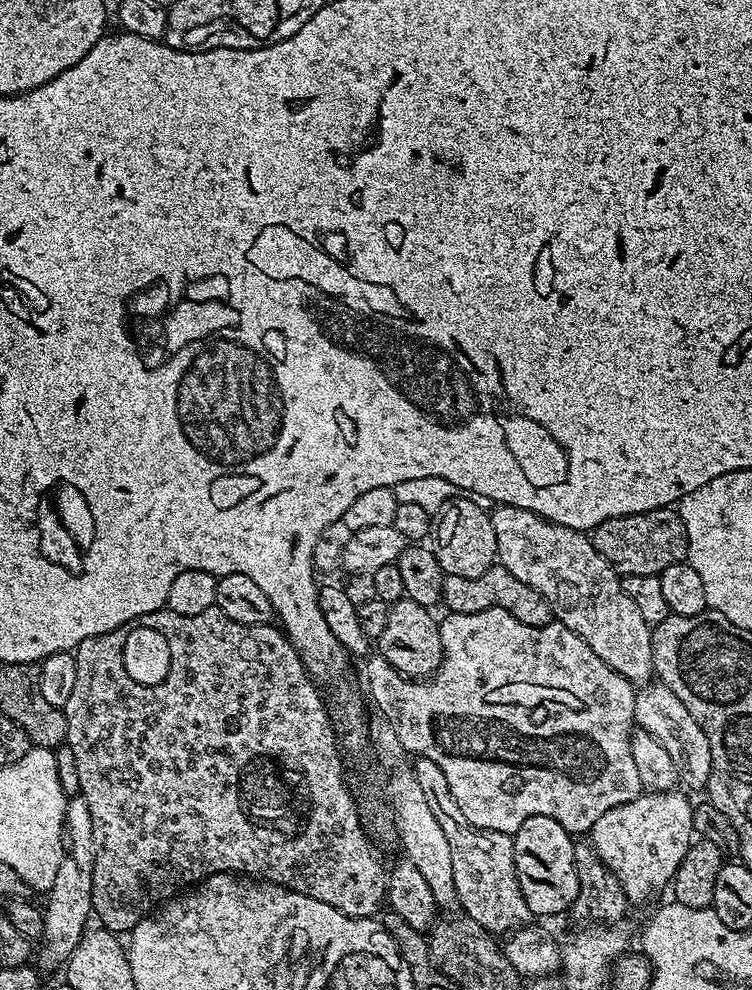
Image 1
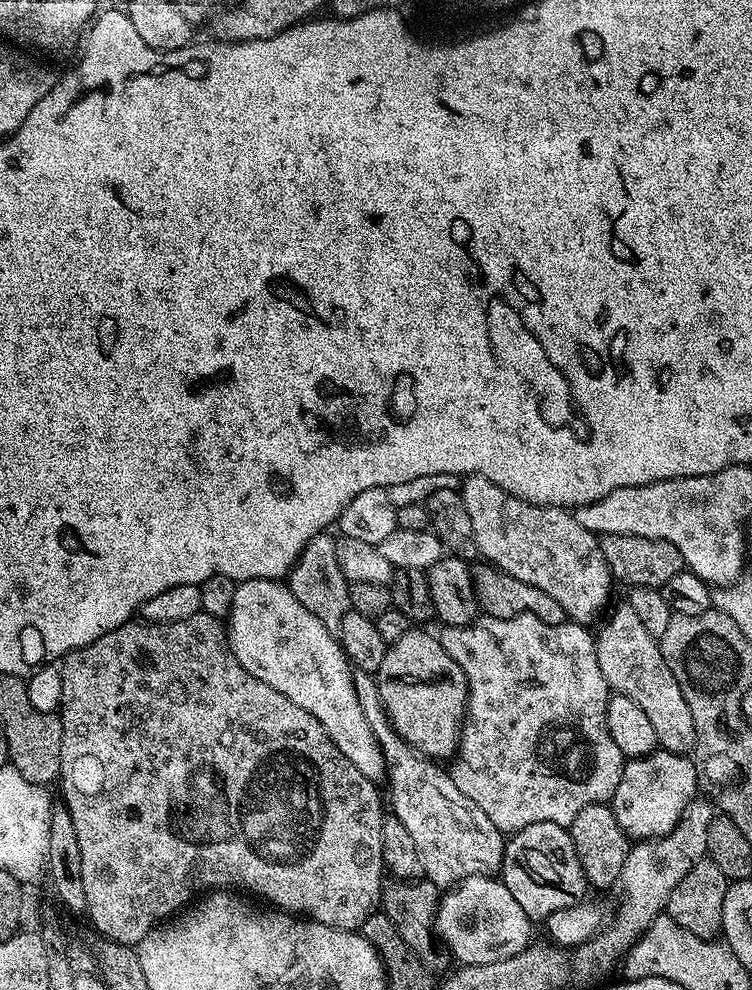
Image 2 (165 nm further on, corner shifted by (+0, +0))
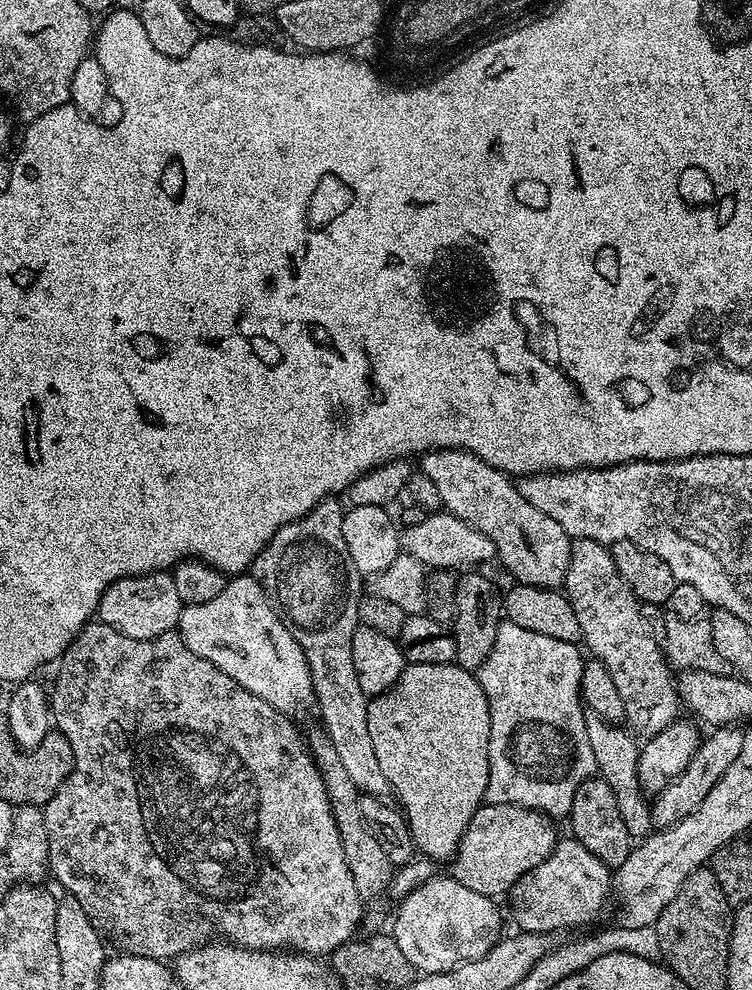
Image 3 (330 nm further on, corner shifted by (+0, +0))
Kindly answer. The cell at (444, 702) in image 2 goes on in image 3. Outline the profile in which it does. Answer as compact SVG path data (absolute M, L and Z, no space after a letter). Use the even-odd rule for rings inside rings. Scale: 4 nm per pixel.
M455 662L451 664L408 664L390 691L369 699L366 730L370 730L370 743L374 746L374 755L378 757L378 766L382 766L382 774L386 774L388 787L393 793L396 791L397 798L395 797L395 799L408 822L415 851L421 857L428 857L435 862L451 861L455 857L457 846L460 845L462 834L468 829L470 818L474 818L480 805L485 803L484 795L490 778L490 758L488 757L490 710L488 709L488 699L482 690L477 673L467 668L461 668Z

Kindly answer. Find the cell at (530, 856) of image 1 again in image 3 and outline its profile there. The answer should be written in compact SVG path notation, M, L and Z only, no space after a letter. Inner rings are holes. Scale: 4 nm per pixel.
M575 838L561 839L555 850L542 862L542 866L534 866L512 887L510 901L512 900L512 916L516 919L516 928L522 932L543 932L545 934L556 934L559 928L580 928L591 920L600 916L600 911L610 904L610 893L614 888L613 873L600 861L586 850L586 846L579 844Z

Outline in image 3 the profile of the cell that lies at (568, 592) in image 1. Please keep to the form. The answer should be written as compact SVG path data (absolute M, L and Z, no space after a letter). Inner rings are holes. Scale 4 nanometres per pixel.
M433 448L419 457L419 471L424 472L427 477L438 486L438 494L441 495L443 511L448 512L451 516L457 516L462 522L466 522L470 526L474 526L482 534L486 534L486 538L490 538L490 542L494 542L496 554L499 563L504 563L508 567L509 572L516 576L514 577L521 584L533 584L539 588L555 588L559 589L566 578L566 570L570 566L570 554L572 553L573 537L566 534L566 530L562 530L562 526L558 526L558 522L554 522L554 518L550 518L547 514L542 514L542 510L537 510L535 506L530 506L530 502L526 502L526 498L522 498L519 487L510 479L508 473L499 472L494 466L490 466L486 462L482 462L482 458L478 458L474 454L470 454L461 448Z

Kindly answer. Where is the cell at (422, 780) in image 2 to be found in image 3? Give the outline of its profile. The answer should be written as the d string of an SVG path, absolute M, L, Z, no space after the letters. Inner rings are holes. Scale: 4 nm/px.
M336 498L326 499L302 518L282 526L256 555L250 572L264 587L288 627L295 632L296 641L306 654L314 702L318 708L320 706L320 714L324 718L322 727L330 742L334 742L334 750L338 750L338 758L346 774L350 774L361 793L383 797L389 791L386 774L382 774L382 766L378 766L378 757L374 755L374 746L370 743L370 730L366 730L369 697L364 695L362 686L358 686L358 674L354 674L354 658L350 650L354 630L360 624L358 602L362 595L362 577L358 566L354 566L354 558L350 558L350 550L346 550L346 538L342 538L345 509L340 508L340 502Z

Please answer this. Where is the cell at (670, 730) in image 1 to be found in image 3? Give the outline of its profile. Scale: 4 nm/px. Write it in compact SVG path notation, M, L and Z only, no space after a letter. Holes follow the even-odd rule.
M573 539L570 566L566 570L562 591L570 606L574 606L574 614L582 626L583 647L589 653L592 651L591 655L602 661L606 670L610 670L610 678L614 678L614 686L618 686L618 694L622 694L627 723L637 733L651 734L666 730L666 726L676 721L682 712L678 684L662 651L661 641L654 639L650 634L650 626L646 626L646 618L640 612L640 601L636 599L630 586L626 586L622 574L618 574L618 566L614 566L611 547L593 540Z

